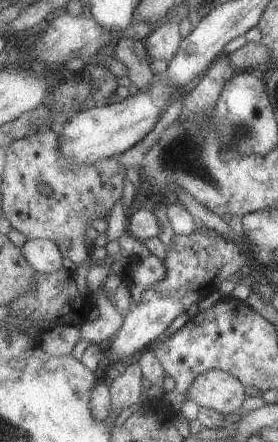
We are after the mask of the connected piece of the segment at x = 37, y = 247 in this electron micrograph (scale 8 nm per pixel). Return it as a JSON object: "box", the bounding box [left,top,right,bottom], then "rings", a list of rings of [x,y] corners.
{"box":[20,239,63,275],"rings":[[[28,239],[20,248],[22,256],[35,272],[51,275],[63,268],[61,252],[48,239]]]}

